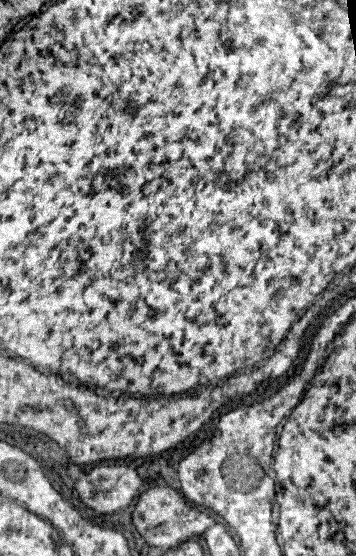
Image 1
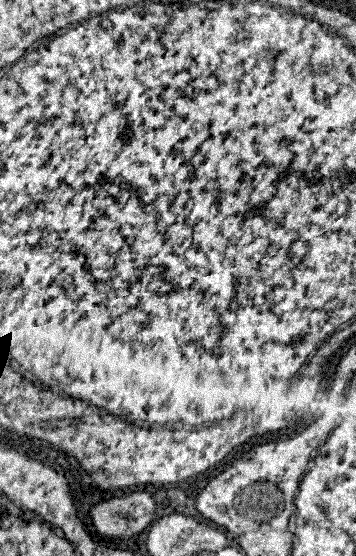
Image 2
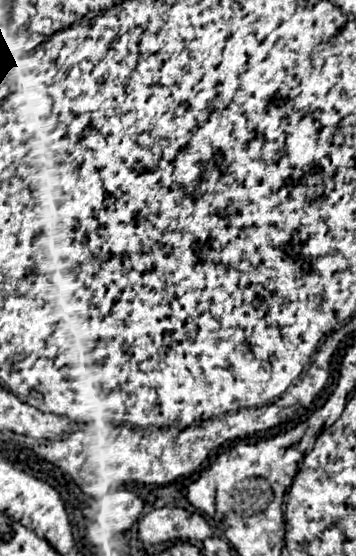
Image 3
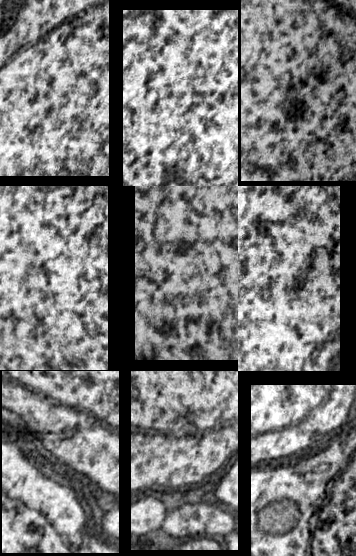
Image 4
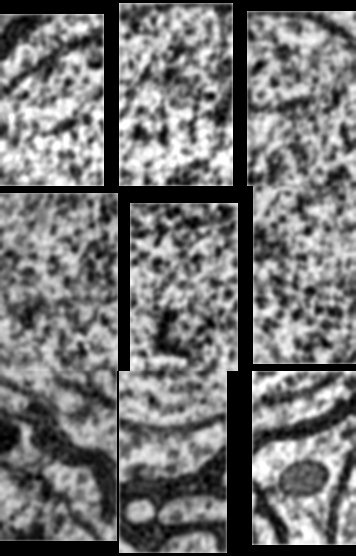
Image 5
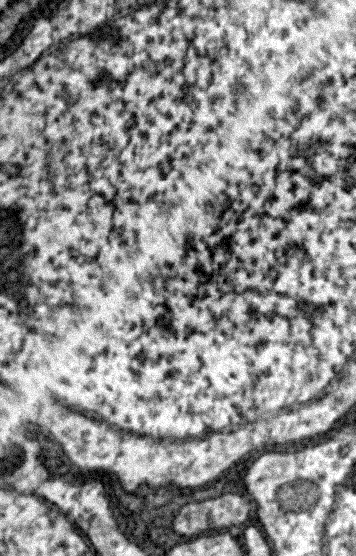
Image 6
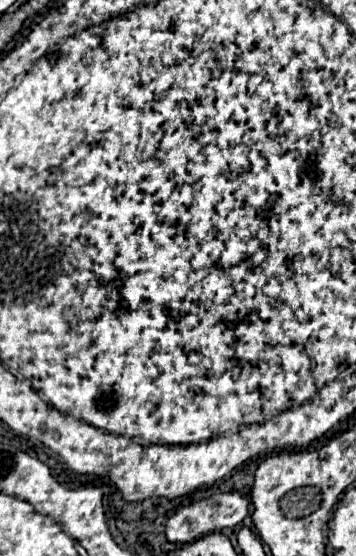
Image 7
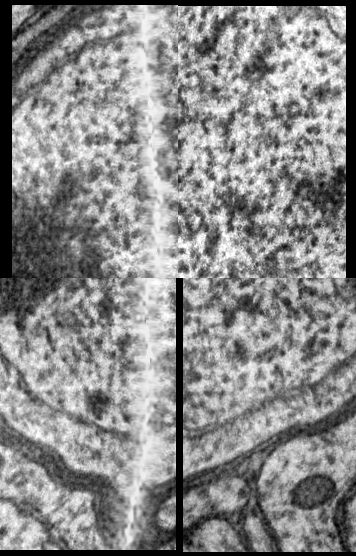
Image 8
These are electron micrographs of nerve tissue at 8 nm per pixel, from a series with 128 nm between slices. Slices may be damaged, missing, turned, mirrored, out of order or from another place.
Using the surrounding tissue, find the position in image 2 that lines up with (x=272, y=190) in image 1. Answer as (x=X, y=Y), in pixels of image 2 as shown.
(x=267, y=232)

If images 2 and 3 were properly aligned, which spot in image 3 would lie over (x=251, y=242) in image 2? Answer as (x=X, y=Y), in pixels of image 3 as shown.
(x=268, y=230)

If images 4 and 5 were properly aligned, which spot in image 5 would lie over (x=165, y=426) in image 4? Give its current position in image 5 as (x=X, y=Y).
(x=150, y=419)

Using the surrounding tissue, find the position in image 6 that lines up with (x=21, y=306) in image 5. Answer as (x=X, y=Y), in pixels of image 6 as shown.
(x=25, y=294)

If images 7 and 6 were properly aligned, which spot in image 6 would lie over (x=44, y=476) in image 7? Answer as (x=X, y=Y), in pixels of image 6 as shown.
(x=49, y=470)

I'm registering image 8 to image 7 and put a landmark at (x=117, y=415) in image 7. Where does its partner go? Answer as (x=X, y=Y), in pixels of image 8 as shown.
(x=115, y=415)

